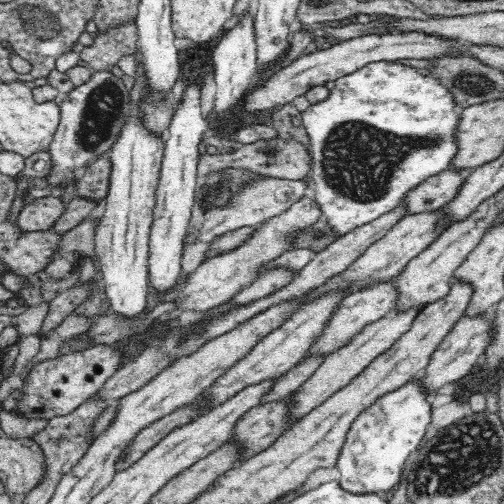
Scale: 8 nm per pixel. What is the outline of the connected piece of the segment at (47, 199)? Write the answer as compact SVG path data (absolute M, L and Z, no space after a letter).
M48 192L39 193L35 200L23 207L16 224L22 231L46 231L64 212L66 206L62 197L51 196Z

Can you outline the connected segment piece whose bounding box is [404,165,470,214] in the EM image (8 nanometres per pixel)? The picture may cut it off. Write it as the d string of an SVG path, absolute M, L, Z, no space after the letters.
M451 165L447 170L440 172L440 175L427 179L419 188L406 196L404 203L408 205L408 214L448 205L461 192L461 187L469 176L469 169L461 170L460 167Z

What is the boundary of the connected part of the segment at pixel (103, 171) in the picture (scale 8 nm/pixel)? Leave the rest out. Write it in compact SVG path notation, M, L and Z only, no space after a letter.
M110 160L89 163L77 175L76 184L74 184L76 197L100 204L108 192L110 174Z

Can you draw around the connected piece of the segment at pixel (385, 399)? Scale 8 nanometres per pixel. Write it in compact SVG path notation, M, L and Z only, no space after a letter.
M418 375L409 378L404 386L378 397L354 419L337 462L337 467L341 472L339 483L345 491L376 493L377 490L386 491L390 490L392 486L398 485L400 466L414 450L418 449L432 422L431 397L431 393L423 386L422 379Z

